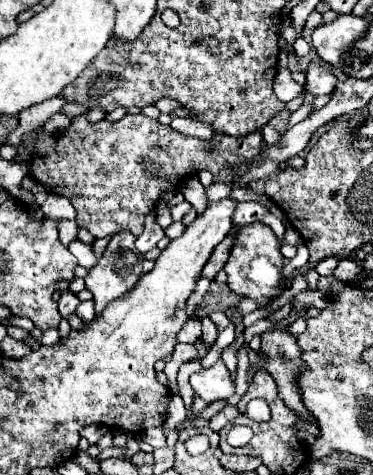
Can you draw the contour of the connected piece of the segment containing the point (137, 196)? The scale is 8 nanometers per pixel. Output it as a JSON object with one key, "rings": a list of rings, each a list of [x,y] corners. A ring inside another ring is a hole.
{"rings":[[[142,113],[126,115],[124,119],[110,123],[106,119],[98,123],[88,123],[86,117],[74,117],[72,125],[60,133],[44,135],[40,141],[28,149],[18,153],[16,159],[28,161],[32,167],[32,177],[48,187],[52,193],[70,199],[78,217],[78,227],[86,227],[94,237],[108,237],[118,233],[120,229],[132,231],[136,237],[142,233],[144,215],[156,205],[162,191],[176,187],[186,175],[192,171],[208,169],[218,175],[222,169],[238,165],[240,161],[248,161],[262,149],[262,133],[252,131],[244,137],[224,137],[212,151],[208,149],[212,141],[202,141],[194,137],[184,137],[174,131],[170,125],[160,125],[156,119],[150,119]]]}

